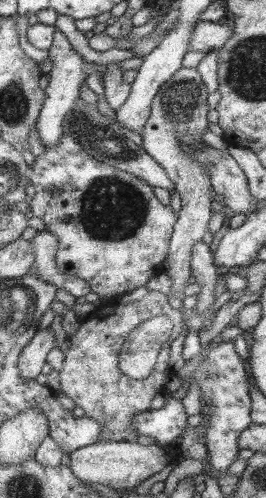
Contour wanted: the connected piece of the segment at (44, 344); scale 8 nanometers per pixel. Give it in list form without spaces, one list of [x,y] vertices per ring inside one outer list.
[[[45,330],[37,332],[37,336],[33,338],[33,342],[29,346],[25,346],[25,350],[21,352],[21,358],[17,362],[17,370],[21,380],[31,382],[31,380],[39,380],[41,378],[41,368],[49,354],[49,350],[55,346],[55,340],[51,338],[51,334],[47,334]]]

